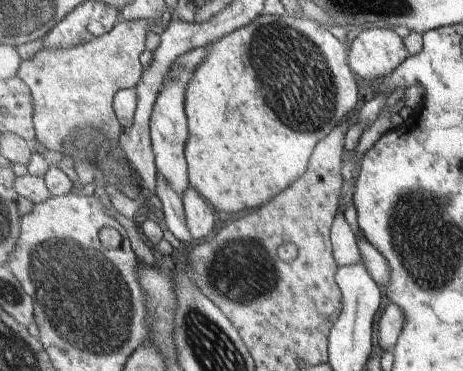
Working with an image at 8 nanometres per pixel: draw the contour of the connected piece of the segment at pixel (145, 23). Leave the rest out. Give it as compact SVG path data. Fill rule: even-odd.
M121 19L112 31L103 36L94 38L85 44L80 44L65 49L44 48L38 51L31 60L23 61L18 75L31 87L35 99L35 128L37 139L41 145L49 150L58 151L68 155L67 149L70 143L86 128L96 128L104 132L113 142L118 144L118 139L124 130L114 109L115 95L124 88L136 88L143 76L140 55L146 50L146 39L152 30L150 20L124 20Z

